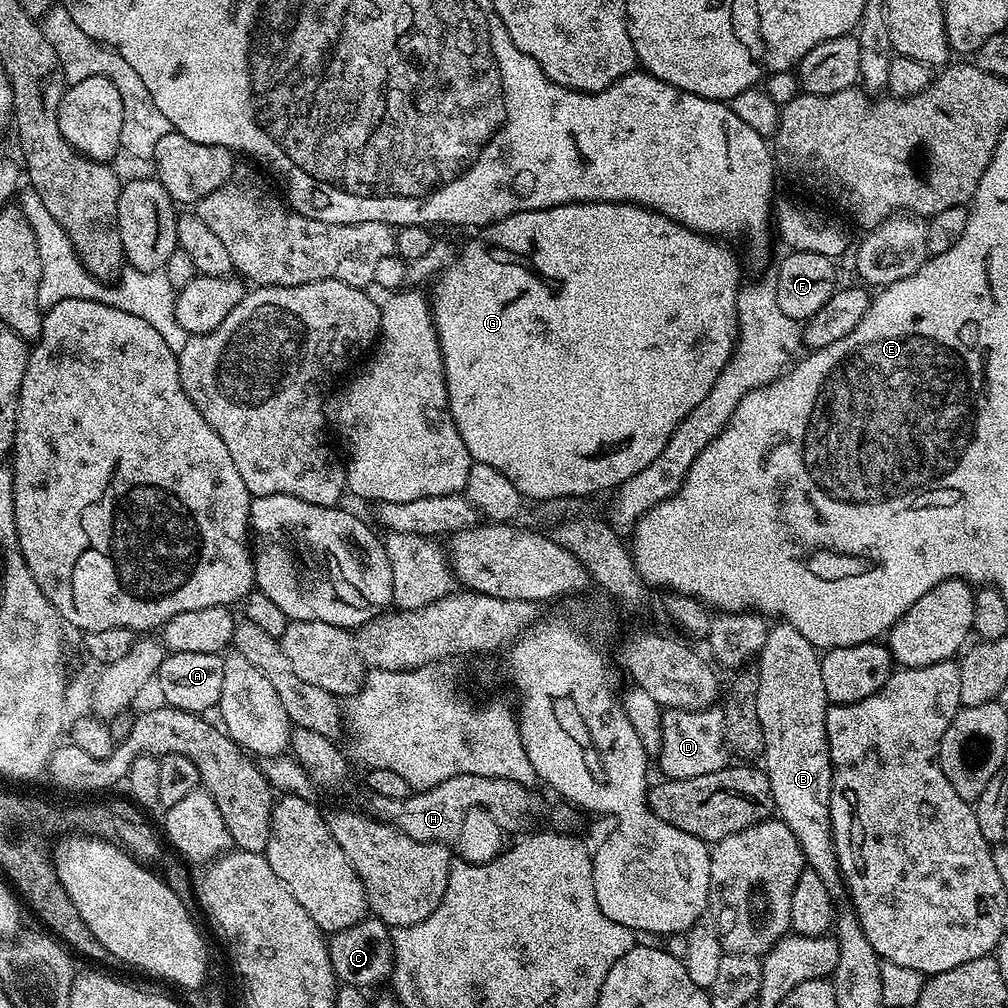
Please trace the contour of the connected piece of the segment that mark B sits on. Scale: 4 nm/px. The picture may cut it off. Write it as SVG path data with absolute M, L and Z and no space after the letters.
M776 622L769 627L768 637L758 657L758 722L762 722L764 754L762 767L770 778L770 790L776 803L775 815L798 838L804 852L807 867L826 882L826 890L834 898L845 895L844 877L840 875L840 863L832 844L832 819L830 818L830 794L832 793L832 759L826 738L826 714L830 707L826 698L826 685L822 682L821 653L813 648L794 626Z

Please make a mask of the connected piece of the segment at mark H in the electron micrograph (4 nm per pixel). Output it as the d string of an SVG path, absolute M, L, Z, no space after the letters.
M458 774L454 778L446 778L446 782L438 782L438 786L413 791L405 800L372 796L370 812L376 819L402 830L402 834L418 842L448 846L458 838L466 814L475 808L481 808L490 814L494 822L508 834L518 831L523 824L538 819L544 812L544 800L532 791L536 790L513 780Z

